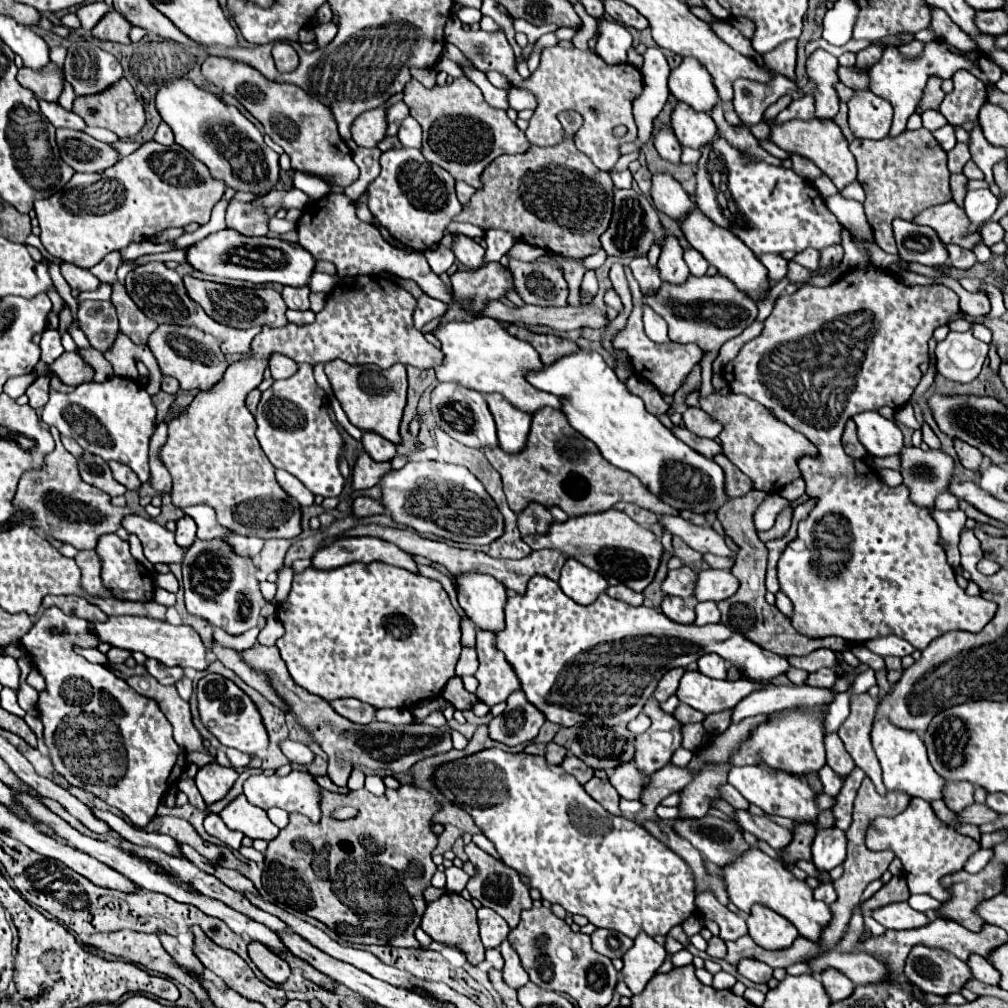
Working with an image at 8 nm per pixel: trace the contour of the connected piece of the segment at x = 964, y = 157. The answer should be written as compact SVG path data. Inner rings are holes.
M957 142L957 146L949 152L949 172L951 172L951 174L959 174L969 160L971 160L969 146Z

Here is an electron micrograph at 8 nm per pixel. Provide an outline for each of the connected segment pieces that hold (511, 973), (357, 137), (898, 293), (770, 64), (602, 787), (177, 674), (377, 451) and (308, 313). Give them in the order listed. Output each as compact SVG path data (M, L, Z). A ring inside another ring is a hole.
M507 940L501 942L499 950L501 950L503 960L505 960L505 966L503 966L503 980L505 980L505 984L509 984L509 986L515 988L515 990L521 988L521 986L525 986L525 984L529 982L529 976L527 976L527 972L523 970L517 952L511 948L511 944L509 944Z
M373 108L365 114L361 114L361 118L357 118L357 122L353 122L353 128L351 128L351 134L353 134L353 140L359 144L359 146L365 146L365 148L373 148L377 146L385 134L387 134L387 114L385 114L385 108Z
M835 194L831 198L825 200L827 208L837 216L837 220L847 226L851 230L853 236L853 244L867 256L867 264L857 266L847 270L837 282L833 282L831 286L819 288L819 286L809 286L803 284L795 294L781 294L775 300L775 308L771 312L771 316L763 322L763 332L749 340L747 344L743 344L743 348L739 350L737 358L733 362L729 362L723 368L723 378L727 380L731 392L739 392L749 396L751 400L757 400L759 404L763 404L765 408L773 410L773 414L777 414L777 418L783 418L785 424L789 424L793 430L805 434L817 448L819 448L819 458L803 458L801 460L801 472L803 472L803 480L807 482L807 494L817 498L817 506L813 508L813 512L809 514L807 520L799 522L799 530L797 530L797 538L791 540L785 548L785 552L779 558L779 566L777 566L777 576L779 576L779 586L781 592L789 596L789 600L795 606L795 616L790 617L792 626L799 634L805 634L809 638L823 638L823 636L841 636L847 642L867 642L873 638L881 638L881 636L889 636L895 634L907 642L911 642L915 648L925 650L925 646L929 646L931 640L935 640L937 636L949 632L949 630L967 630L967 632L979 632L983 630L983 626L993 618L993 614L997 612L997 604L991 600L985 600L981 596L969 596L957 582L955 582L955 572L947 562L945 550L939 542L939 530L937 524L933 522L933 518L929 516L927 510L913 506L913 502L909 502L909 488L905 484L891 488L887 486L877 472L873 472L871 468L867 468L865 462L861 460L853 460L843 452L841 446L841 430L847 422L847 418L853 418L857 412L863 410L879 410L881 406L891 406L891 408L901 408L903 404L909 402L913 388L919 384L921 380L921 372L919 372L919 364L921 362L929 362L929 354L927 354L927 342L933 336L933 330L937 326L947 324L955 314L959 314L959 296L949 290L947 286L941 284L927 284L927 286L905 286L903 282L897 280L897 276L889 270L877 268L871 260L869 260L869 250L865 244L873 244L873 228L867 222L863 204L857 200L845 200L843 196Z
M789 40L789 42L783 42L781 46L773 48L771 52L767 52L763 56L765 64L769 70L789 78L789 80L795 80L795 56L797 56L797 40Z
M593 776L589 782L583 784L583 788L589 792L589 796L593 796L607 812L621 816L623 812L619 810L619 800L621 796L617 796L617 790L611 786L609 780L601 780L597 776Z
M147 660L145 662L145 668L161 684L177 684L185 676L185 670L183 668L179 668L179 666L177 668L169 668L169 666L165 666L165 664L157 662L157 660Z
M363 432L363 448L369 452L369 456L373 460L391 460L395 456L395 444L389 442L387 438L383 438L381 434L373 434L373 432Z
M287 310L287 320L293 324L311 324L315 320L313 310Z

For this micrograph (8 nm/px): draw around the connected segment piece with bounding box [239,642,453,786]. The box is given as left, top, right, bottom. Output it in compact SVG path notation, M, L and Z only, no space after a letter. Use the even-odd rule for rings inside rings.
M255 642L253 648L239 652L243 662L249 664L253 670L263 672L267 676L267 682L277 692L279 698L289 708L289 714L297 718L297 722L311 734L311 738L321 746L321 750L329 758L329 778L337 786L347 786L347 778L355 766L367 766L371 770L391 770L391 772L405 772L411 764L417 760L447 752L453 748L449 732L445 728L433 728L427 724L415 724L415 726L393 726L387 722L371 722L371 724L355 724L343 716L339 716L329 702L325 702L321 696L311 694L297 682L293 682L277 646L261 646Z

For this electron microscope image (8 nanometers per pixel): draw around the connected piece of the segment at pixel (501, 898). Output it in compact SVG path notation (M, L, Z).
M475 842L465 846L465 854L469 856L469 862L475 866L475 876L469 878L467 882L467 890L473 898L477 898L483 906L495 910L499 916L503 916L511 928L515 928L519 924L519 916L521 910L531 908L531 896L529 896L529 888L523 884L521 876L517 870L505 866L501 860L493 858L491 854L487 854L485 850L481 850Z

